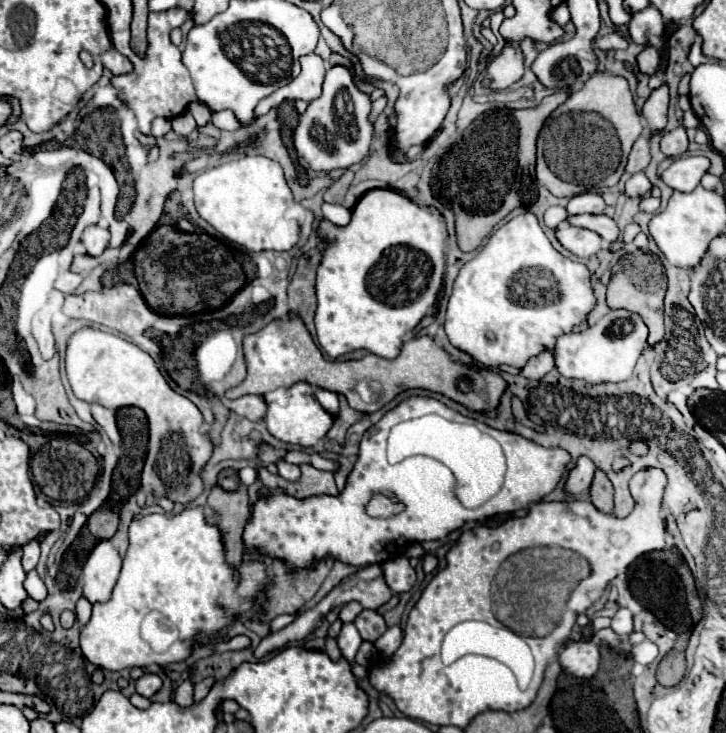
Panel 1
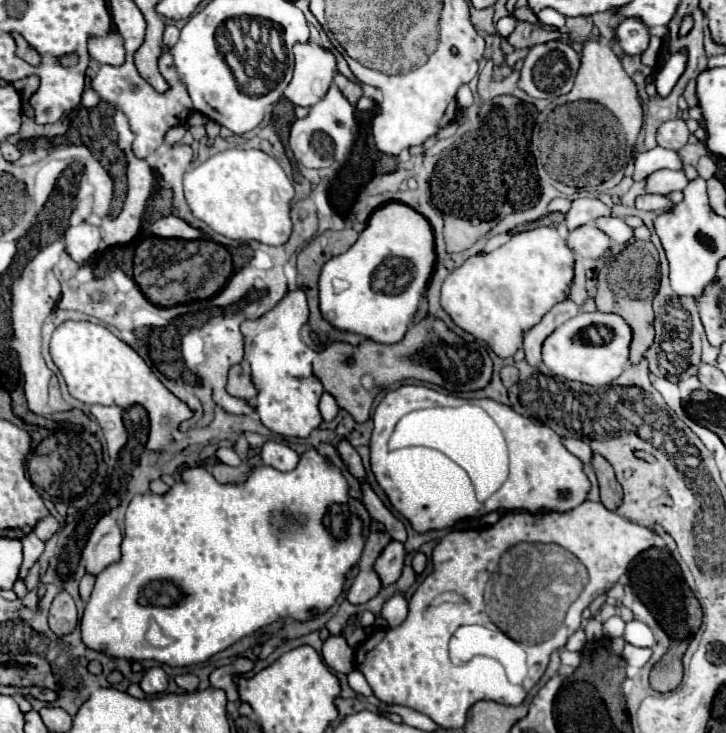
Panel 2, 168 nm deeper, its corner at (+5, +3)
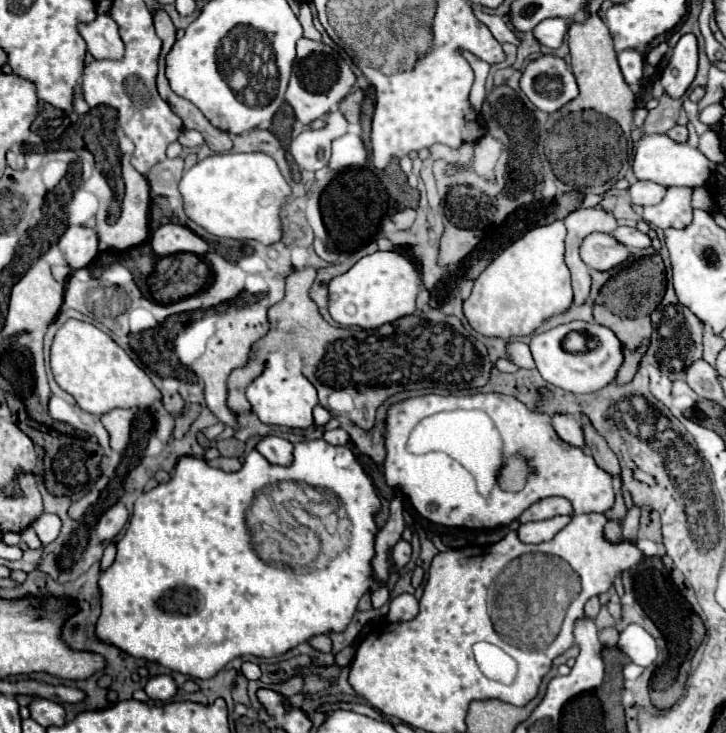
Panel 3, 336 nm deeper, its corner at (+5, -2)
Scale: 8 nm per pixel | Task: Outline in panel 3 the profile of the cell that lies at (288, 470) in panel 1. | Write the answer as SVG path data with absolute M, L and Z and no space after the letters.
M268 435L264 439L260 439L260 443L256 445L256 449L270 461L276 465L290 465L292 459L292 443L282 439L282 437L274 437Z

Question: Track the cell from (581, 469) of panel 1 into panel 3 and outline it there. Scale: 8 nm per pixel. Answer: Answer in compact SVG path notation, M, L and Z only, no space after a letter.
M556 413L554 415L554 429L558 431L558 435L576 447L584 447L584 435L582 435L582 427L578 423L578 419L574 415L566 415L566 413Z

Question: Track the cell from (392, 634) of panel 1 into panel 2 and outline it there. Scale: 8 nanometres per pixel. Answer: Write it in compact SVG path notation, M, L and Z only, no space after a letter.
M402 594L392 596L392 598L384 604L384 608L382 608L382 612L380 612L380 616L386 618L386 622L388 622L390 628L398 628L398 626L404 622L406 614L408 614L408 602L404 600Z

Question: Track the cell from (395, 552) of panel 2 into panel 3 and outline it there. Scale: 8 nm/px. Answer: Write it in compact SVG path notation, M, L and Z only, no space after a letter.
M400 539L400 541L396 543L396 547L394 547L394 561L396 561L396 567L398 567L398 569L402 569L402 567L410 561L410 553L412 553L410 543L404 541L404 539Z

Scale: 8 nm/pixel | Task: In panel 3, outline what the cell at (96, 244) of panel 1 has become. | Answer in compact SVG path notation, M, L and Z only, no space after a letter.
M68 227L58 241L58 247L72 269L82 269L98 253L98 235L88 227Z

